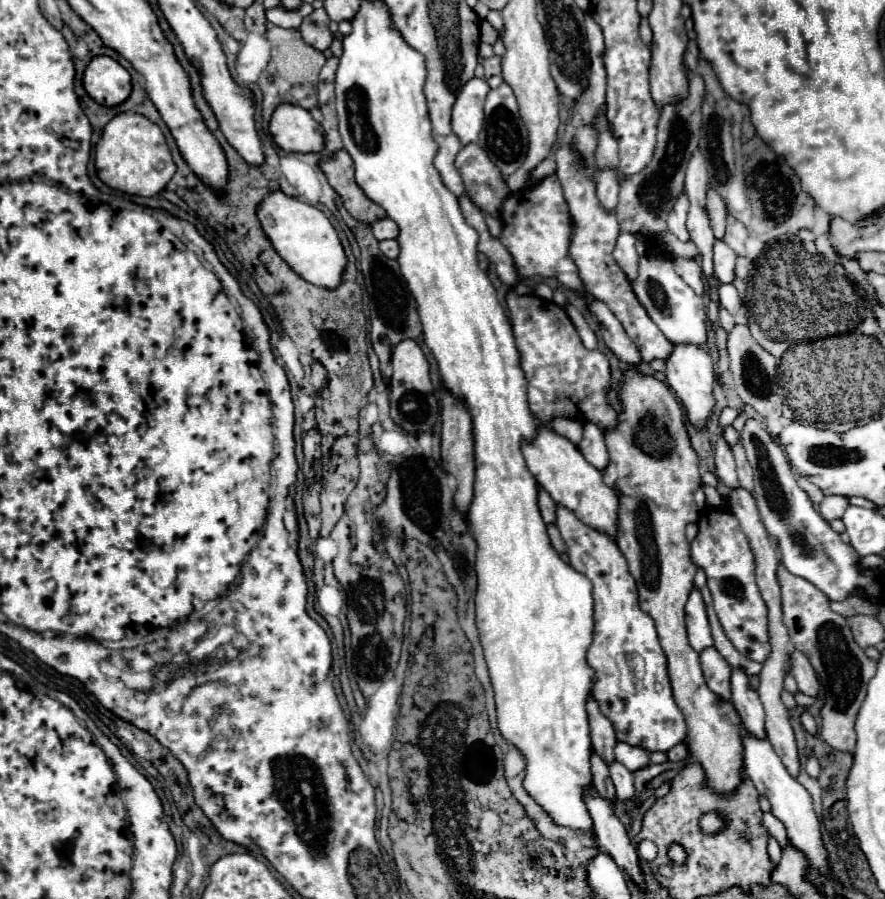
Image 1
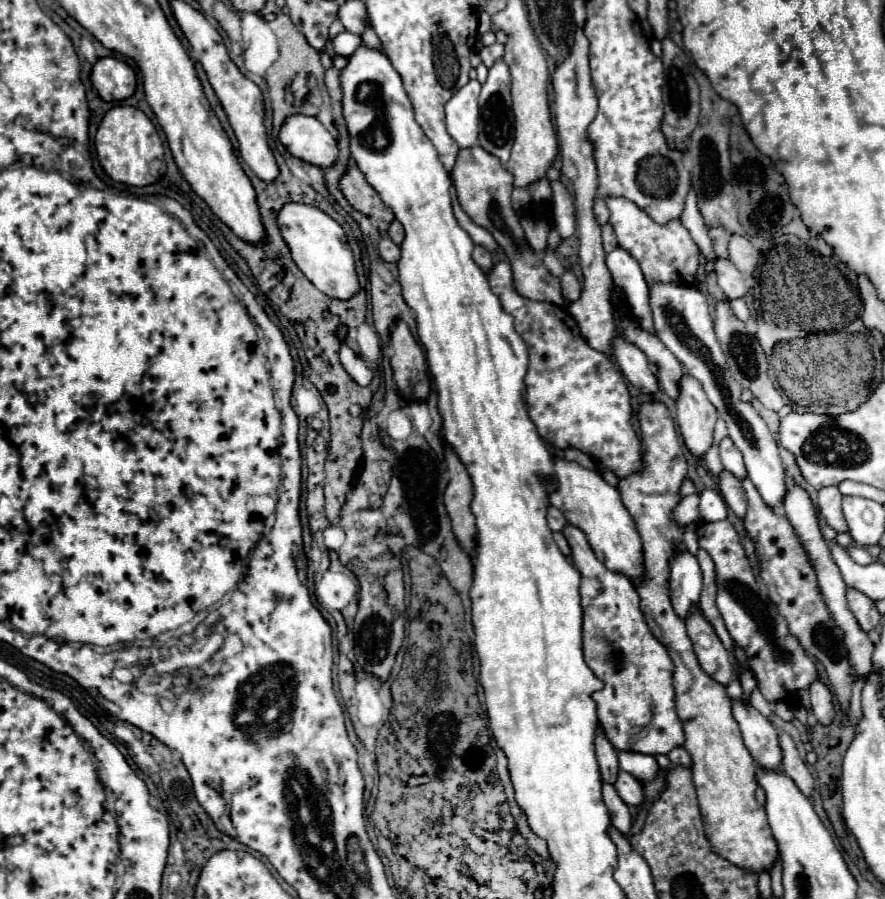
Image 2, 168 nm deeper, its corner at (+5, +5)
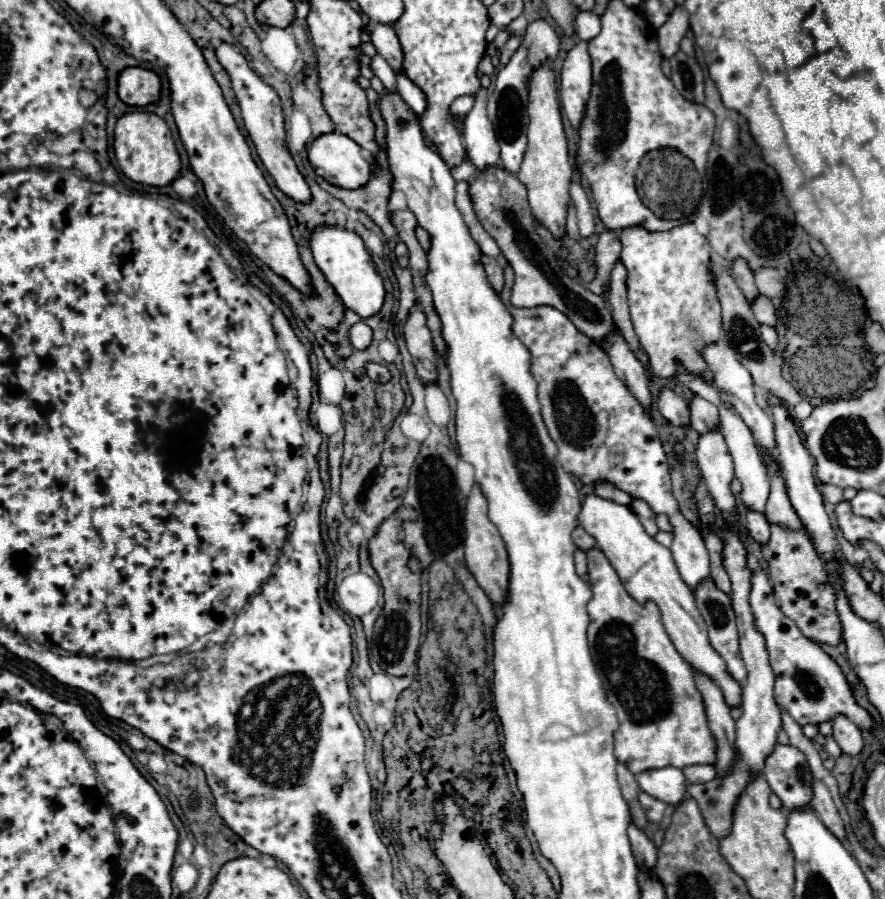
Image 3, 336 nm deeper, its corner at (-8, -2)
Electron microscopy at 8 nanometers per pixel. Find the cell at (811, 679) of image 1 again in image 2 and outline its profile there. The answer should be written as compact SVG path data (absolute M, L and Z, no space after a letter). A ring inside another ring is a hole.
M812 681L810 683L810 701L812 701L812 711L816 719L822 725L828 725L834 719L834 707L832 707L832 693L822 681Z

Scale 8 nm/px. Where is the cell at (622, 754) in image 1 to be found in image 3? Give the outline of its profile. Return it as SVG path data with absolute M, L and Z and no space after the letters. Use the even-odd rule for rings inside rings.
M673 766L659 770L645 770L637 776L637 782L643 792L671 806L677 806L687 792L687 782L683 772Z

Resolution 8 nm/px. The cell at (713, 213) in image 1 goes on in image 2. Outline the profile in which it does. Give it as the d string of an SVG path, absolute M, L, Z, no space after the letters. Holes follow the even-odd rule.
M712 227L710 229L710 239L712 239L712 245L714 245L716 257L726 257L728 255L730 233L724 227Z

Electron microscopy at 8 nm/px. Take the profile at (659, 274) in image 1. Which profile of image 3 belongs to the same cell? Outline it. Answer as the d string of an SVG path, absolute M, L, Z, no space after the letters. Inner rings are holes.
M725 340L717 342L717 344L711 344L703 350L703 358L705 362L709 364L709 368L713 370L715 374L715 388L723 394L723 398L735 408L735 412L743 418L743 422L751 428L753 436L755 436L755 442L765 448L765 452L769 454L775 454L775 436L773 436L773 420L771 416L761 410L755 402L755 396L753 396L753 380L751 380L751 374L741 366L741 362L737 360L737 354L733 352L733 348L727 346Z

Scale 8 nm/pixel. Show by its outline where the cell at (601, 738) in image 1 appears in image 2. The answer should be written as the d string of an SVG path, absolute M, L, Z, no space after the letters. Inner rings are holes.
M598 725L596 729L596 759L598 759L598 765L600 765L600 773L602 773L602 779L608 781L608 783L614 783L616 781L616 775L618 775L618 751L610 745L606 733L602 733L602 727Z

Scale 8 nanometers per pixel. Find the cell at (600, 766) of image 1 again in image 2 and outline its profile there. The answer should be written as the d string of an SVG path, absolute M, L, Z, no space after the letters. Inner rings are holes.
M602 783L602 799L604 799L604 805L608 807L608 813L610 813L610 819L612 819L612 825L622 833L622 835L630 835L630 813L628 813L628 805L618 797L614 785L610 783Z

